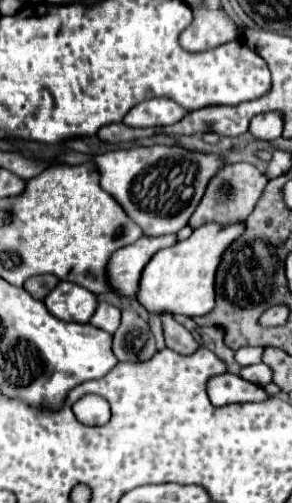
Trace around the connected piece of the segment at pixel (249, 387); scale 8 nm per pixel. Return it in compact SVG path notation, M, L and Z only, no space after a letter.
M217 374L207 380L207 394L213 406L225 406L233 402L261 402L267 394L261 386L251 384L235 374Z

